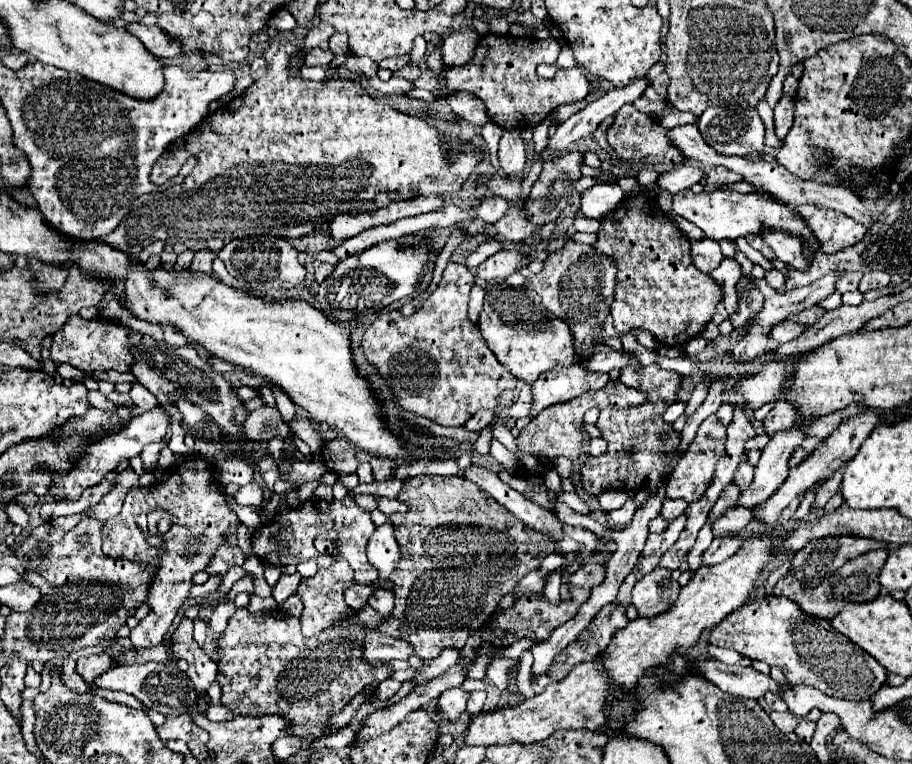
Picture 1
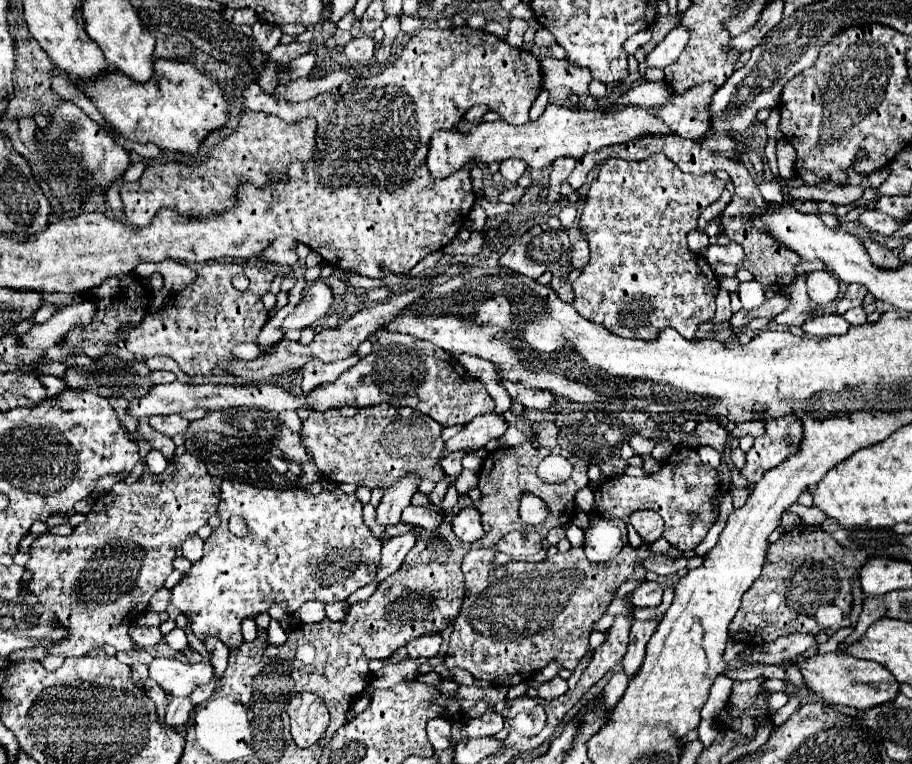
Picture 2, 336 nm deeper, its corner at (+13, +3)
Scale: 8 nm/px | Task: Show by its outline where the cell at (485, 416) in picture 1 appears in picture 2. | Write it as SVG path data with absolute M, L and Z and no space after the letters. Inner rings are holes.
M463 450L451 453L451 456L446 456L442 459L441 465L444 472L448 475L459 475L461 472L461 458L466 454Z

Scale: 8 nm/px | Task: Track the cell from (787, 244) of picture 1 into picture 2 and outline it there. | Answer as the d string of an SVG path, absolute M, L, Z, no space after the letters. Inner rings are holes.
M809 272L807 274L809 298L817 306L829 306L839 296L839 282L829 272Z

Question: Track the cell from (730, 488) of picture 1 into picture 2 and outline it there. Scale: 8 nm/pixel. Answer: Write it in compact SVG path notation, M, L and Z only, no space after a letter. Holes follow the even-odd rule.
M795 416L767 418L763 424L765 434L755 438L755 444L747 452L747 464L741 470L749 482L759 482L763 472L779 466L787 456L795 454L803 440L803 422Z

